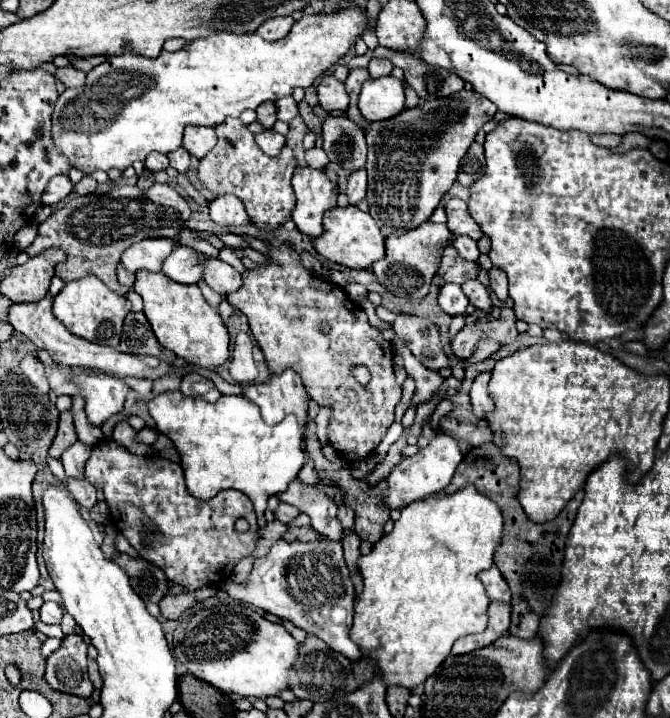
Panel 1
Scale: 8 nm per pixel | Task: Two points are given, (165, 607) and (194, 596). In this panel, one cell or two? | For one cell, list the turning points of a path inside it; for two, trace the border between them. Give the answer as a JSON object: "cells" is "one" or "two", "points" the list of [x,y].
{"cells":"one","points":[[179,603]]}

